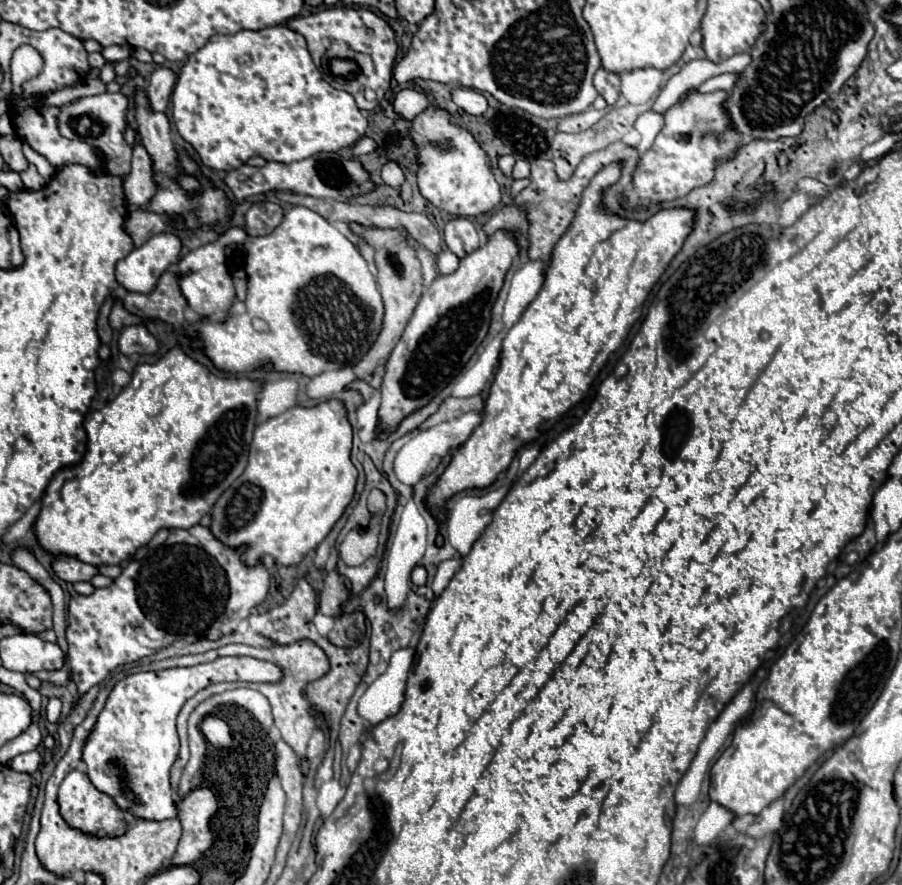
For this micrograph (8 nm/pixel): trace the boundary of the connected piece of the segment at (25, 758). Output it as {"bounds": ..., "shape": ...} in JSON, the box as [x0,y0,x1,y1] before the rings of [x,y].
{"bounds":[6,750,40,774],"shape":[[[30,750],[30,752],[24,752],[24,754],[18,754],[18,756],[14,756],[12,760],[8,760],[6,764],[12,768],[12,770],[16,770],[16,772],[26,772],[26,774],[32,774],[32,772],[36,772],[38,770],[38,766],[40,766],[40,754],[36,752],[36,750]]]}

